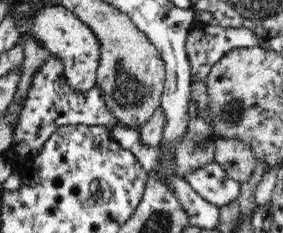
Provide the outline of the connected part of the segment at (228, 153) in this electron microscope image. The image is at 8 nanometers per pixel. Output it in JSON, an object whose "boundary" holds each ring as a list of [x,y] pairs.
{"boundary":[[[215,137],[214,160],[223,166],[225,172],[240,184],[251,180],[257,166],[257,153],[241,137]]]}

